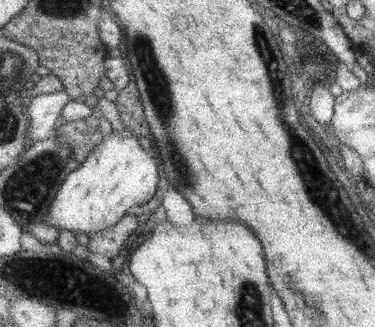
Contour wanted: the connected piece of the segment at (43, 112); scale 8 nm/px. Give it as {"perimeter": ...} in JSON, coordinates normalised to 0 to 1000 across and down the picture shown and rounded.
{"perimeter":[[[173,275],[141,287],[109,287],[85,300],[72,324],[83,382],[72,416],[80,440],[101,425],[131,422],[147,404],[147,373],[163,361],[163,343],[184,318],[189,297]]]}

